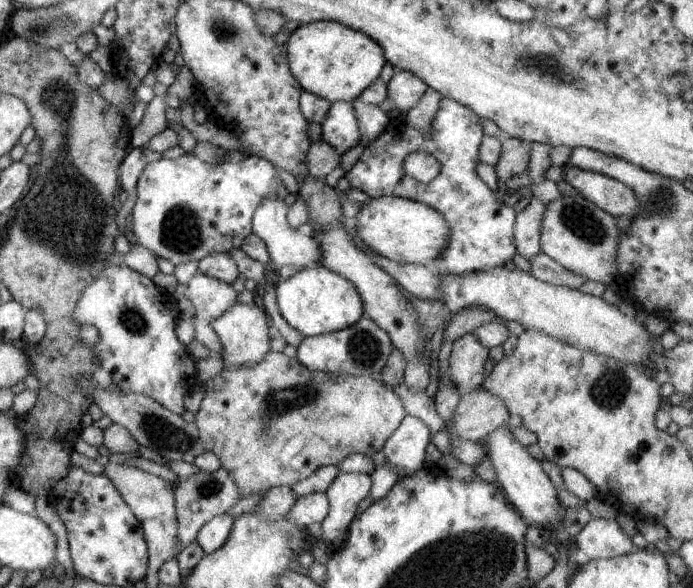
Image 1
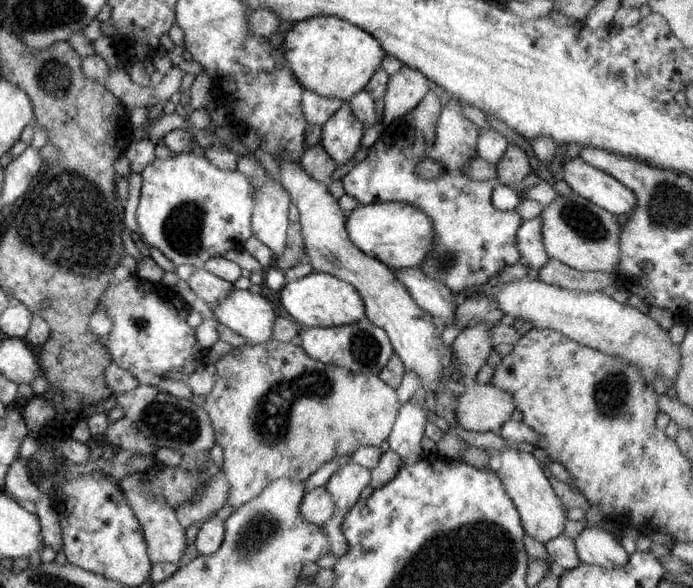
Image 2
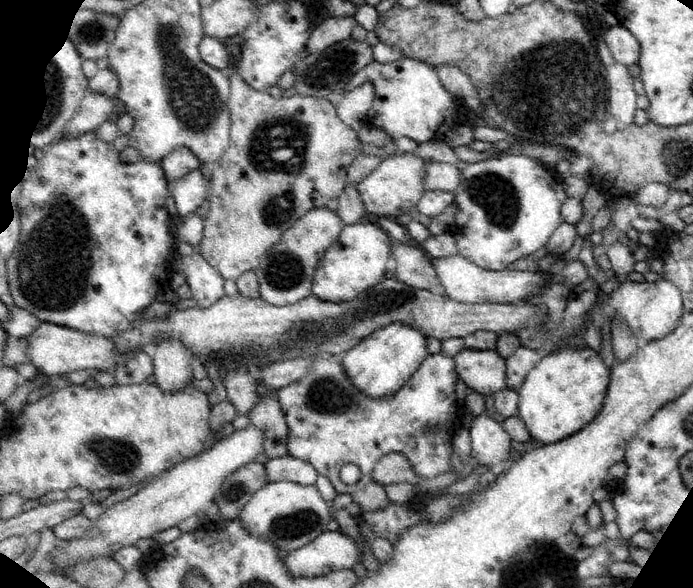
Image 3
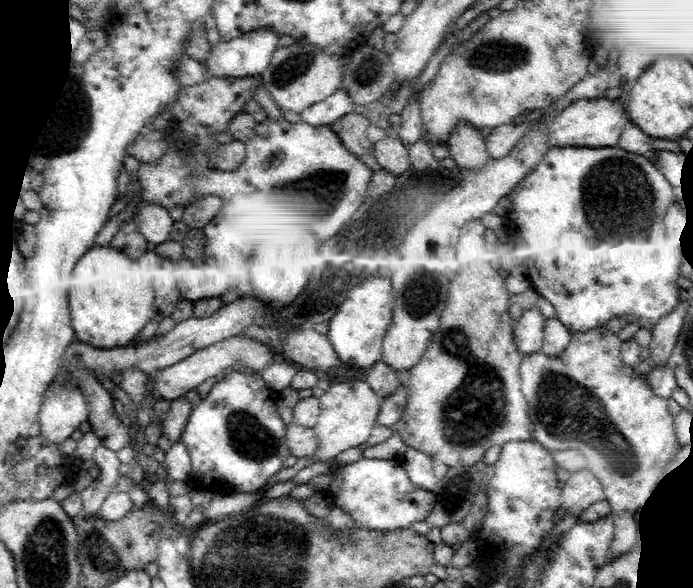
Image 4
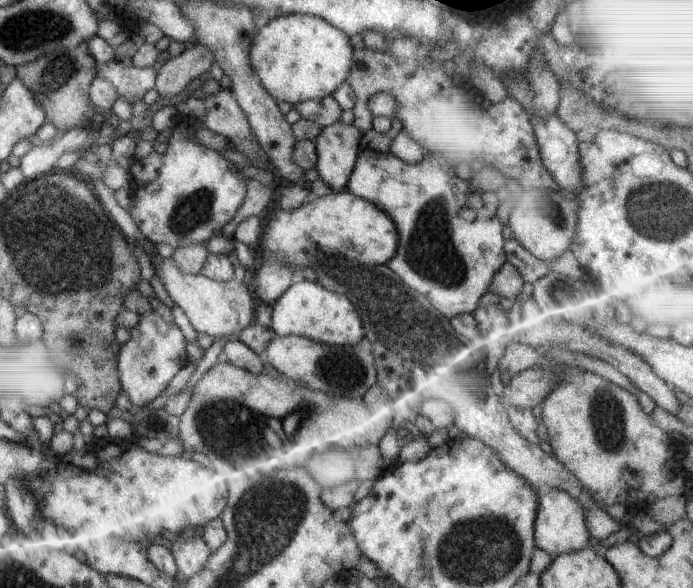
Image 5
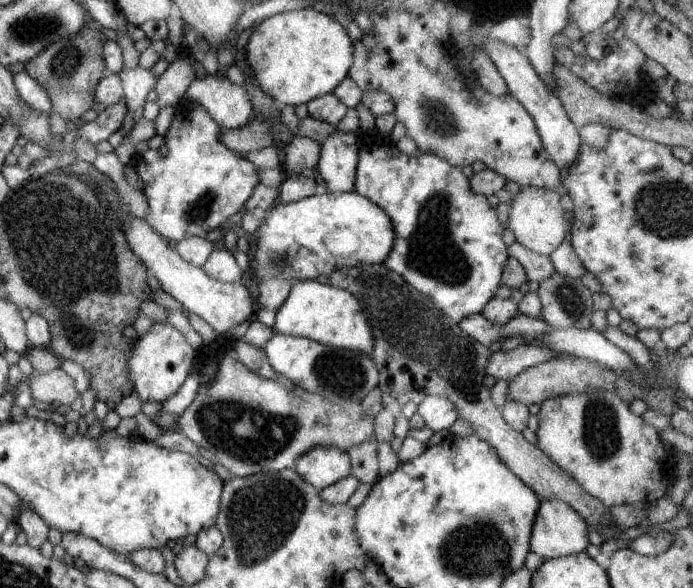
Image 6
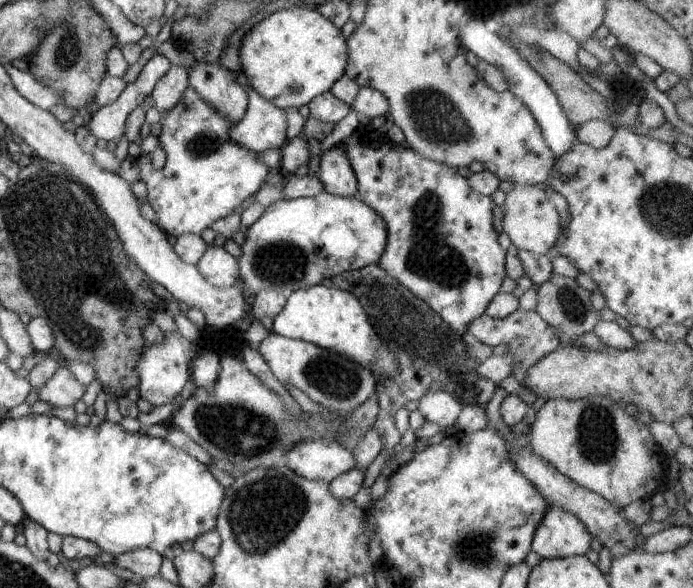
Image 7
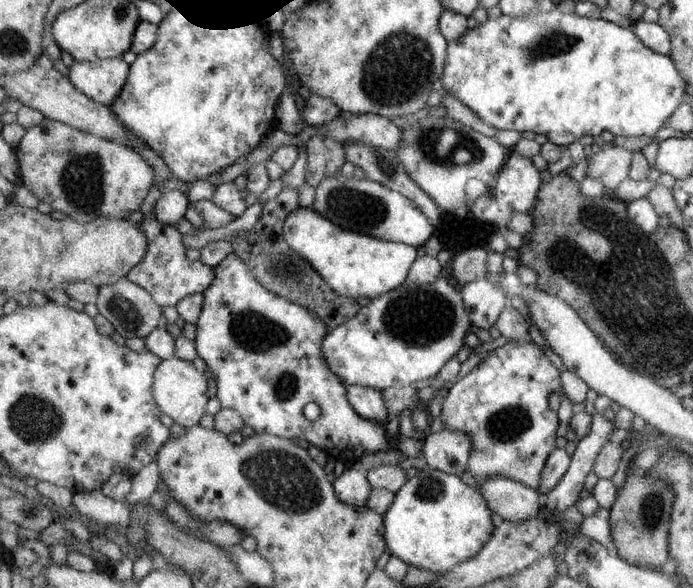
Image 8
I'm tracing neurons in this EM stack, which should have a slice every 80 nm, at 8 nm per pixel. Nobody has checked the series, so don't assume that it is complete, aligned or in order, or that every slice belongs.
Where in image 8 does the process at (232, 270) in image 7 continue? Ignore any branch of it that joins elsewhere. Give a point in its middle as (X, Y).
(483, 301)

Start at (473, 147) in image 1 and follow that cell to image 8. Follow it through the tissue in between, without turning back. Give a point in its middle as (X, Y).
(265, 353)

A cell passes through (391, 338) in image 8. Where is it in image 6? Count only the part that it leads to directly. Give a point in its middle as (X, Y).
(300, 241)

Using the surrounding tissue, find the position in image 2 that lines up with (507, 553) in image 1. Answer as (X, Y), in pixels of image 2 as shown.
(505, 553)

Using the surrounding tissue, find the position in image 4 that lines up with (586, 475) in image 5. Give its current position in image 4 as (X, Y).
(555, 86)

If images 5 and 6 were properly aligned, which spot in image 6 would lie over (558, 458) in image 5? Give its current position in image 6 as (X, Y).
(553, 460)

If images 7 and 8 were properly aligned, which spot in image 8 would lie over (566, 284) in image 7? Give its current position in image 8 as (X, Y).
(130, 332)

